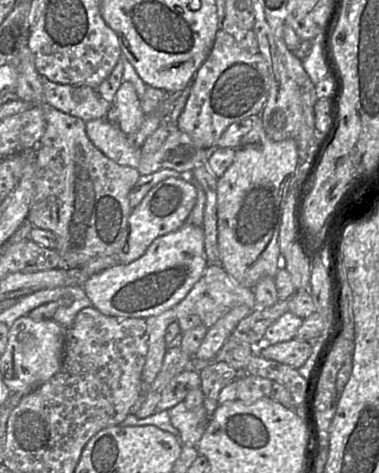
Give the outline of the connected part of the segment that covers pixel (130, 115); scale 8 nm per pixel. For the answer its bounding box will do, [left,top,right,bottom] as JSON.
[114,82,145,135]

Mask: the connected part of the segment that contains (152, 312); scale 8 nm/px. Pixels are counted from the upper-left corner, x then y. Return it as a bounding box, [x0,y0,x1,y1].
[82,224,207,317]

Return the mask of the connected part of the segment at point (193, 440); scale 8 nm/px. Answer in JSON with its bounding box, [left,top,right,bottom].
[168,402,209,448]

